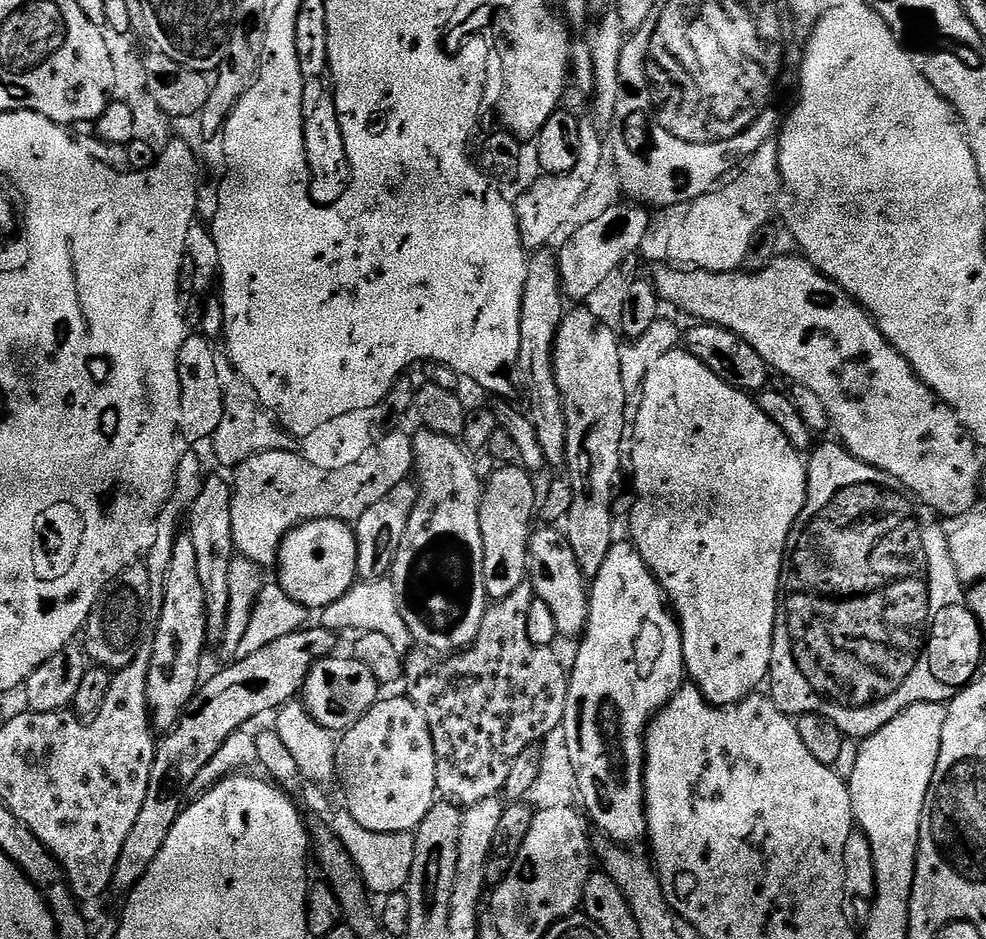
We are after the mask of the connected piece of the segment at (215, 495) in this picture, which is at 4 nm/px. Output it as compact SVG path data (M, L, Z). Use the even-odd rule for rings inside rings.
M209 475L196 502L188 512L188 522L190 520L188 534L194 542L194 554L198 554L200 577L213 605L224 606L230 600L230 570L233 557L237 555L233 534L233 495L229 481L227 484L224 479Z

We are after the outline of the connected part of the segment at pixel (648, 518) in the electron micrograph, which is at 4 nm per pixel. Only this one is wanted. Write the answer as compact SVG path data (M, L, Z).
M686 350L667 352L662 354L662 358L658 358L658 362L654 362L638 399L640 409L636 412L636 425L633 428L631 425L630 428L630 456L632 452L632 468L636 471L636 494L634 493L632 510L626 520L629 530L632 531L630 540L674 605L675 615L684 634L684 664L688 667L689 674L696 679L693 680L695 685L709 703L717 706L738 704L753 695L759 689L756 687L763 680L765 683L770 676L772 642L776 639L778 605L782 600L782 573L792 538L792 527L802 514L808 497L808 465L801 449L761 410L759 403L749 393L726 383L718 373L710 370L710 366L706 366Z

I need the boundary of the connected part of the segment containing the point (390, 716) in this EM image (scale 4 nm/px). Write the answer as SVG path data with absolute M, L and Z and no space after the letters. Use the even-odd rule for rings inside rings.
M407 695L392 696L381 698L376 701L371 710L361 718L354 727L347 729L339 737L338 743L334 749L334 772L340 775L340 780L345 784L344 796L348 799L348 808L352 811L352 816L357 821L359 827L364 828L368 832L410 832L415 833L420 827L420 823L426 818L426 814L430 814L430 810L438 803L438 791L436 786L436 754L435 740L431 736L431 724L427 721L426 714L423 709L419 708L414 701L410 700Z

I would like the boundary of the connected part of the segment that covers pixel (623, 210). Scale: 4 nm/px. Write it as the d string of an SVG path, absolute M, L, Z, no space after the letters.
M632 202L623 203L586 221L558 251L561 286L569 301L586 302L606 278L617 275L623 269L620 267L643 246L648 236L649 209Z

